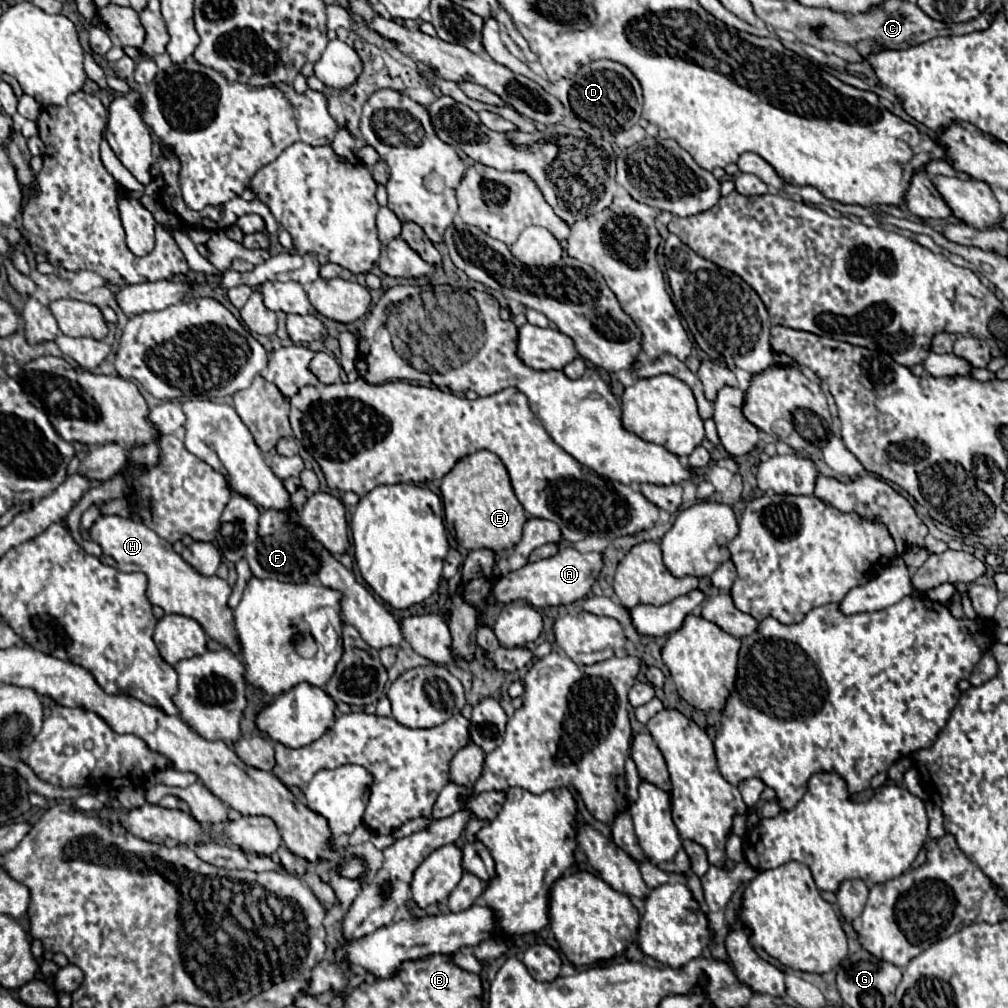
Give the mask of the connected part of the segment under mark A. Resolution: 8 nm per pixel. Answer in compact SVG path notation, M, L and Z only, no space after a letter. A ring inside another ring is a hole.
M566 547L566 549L558 551L554 557L548 557L548 559L536 561L536 563L528 563L522 569L496 579L490 589L490 597L500 605L514 603L514 601L526 601L532 607L568 605L568 603L574 603L574 601L586 597L586 593L590 591L600 569L602 569L600 553L580 553L574 547Z

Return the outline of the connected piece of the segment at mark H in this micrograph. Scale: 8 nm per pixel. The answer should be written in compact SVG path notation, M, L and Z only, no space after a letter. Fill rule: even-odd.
M100 515L92 527L88 529L92 541L96 541L102 547L102 553L112 557L116 561L116 567L120 571L142 571L148 577L148 589L146 597L152 605L158 605L164 609L164 613L178 613L186 615L190 619L196 619L208 637L214 641L226 645L234 653L240 653L238 649L238 637L234 631L234 617L232 609L228 607L230 587L220 577L204 577L198 571L194 571L174 549L168 541L158 537L152 529L142 525L142 521L136 519L124 519L118 515Z

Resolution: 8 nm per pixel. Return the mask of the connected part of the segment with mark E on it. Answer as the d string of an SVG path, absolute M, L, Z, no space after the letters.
M476 451L458 459L450 473L442 477L440 491L444 499L446 529L464 549L502 551L520 541L526 513L512 491L508 471L498 455L490 451Z

